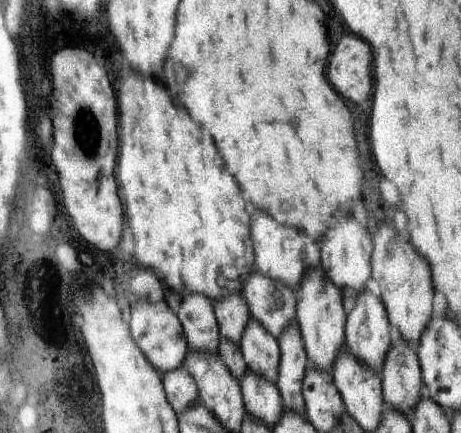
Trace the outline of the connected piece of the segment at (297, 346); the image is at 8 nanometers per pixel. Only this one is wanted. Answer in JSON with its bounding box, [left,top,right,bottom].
[276,320,309,416]

